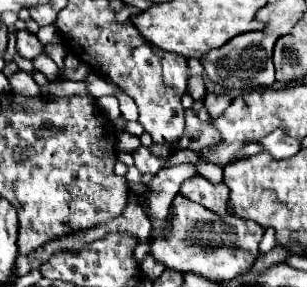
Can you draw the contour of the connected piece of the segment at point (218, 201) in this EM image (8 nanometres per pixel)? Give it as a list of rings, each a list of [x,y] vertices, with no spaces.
[[[191,177],[181,185],[179,191],[185,199],[201,203],[203,207],[207,207],[209,211],[227,217],[229,215],[229,207],[227,207],[227,199],[229,199],[229,189],[219,183],[219,185],[211,185],[207,179],[203,177]]]

